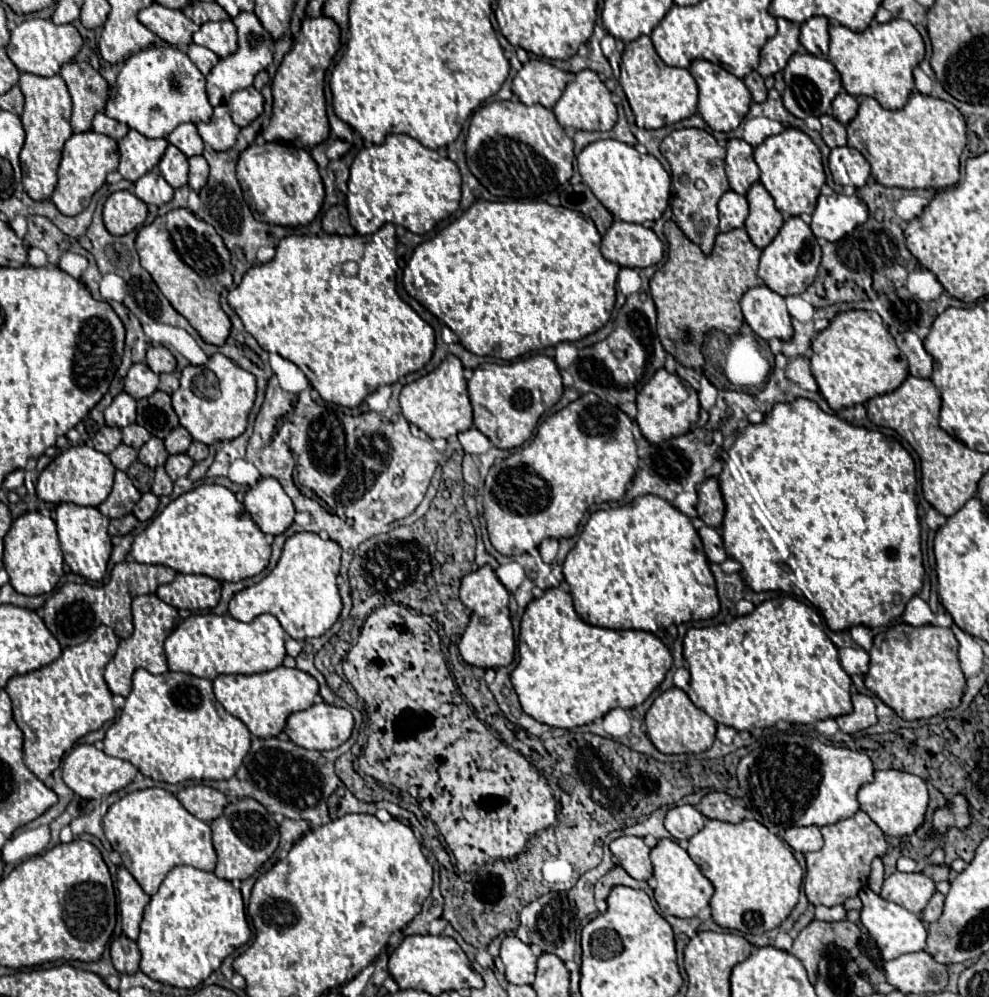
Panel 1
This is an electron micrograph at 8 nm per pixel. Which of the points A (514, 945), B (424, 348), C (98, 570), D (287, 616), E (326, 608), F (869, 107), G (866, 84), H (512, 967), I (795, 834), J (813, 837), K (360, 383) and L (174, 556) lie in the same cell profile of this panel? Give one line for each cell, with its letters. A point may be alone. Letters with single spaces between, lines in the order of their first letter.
A H
B K
C
D E
F
G
I J
L

